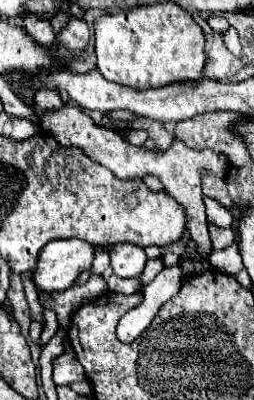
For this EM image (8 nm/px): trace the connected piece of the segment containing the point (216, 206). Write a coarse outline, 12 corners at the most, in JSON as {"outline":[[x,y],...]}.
{"outline":[[203,196],[207,220],[217,226],[233,224],[231,212],[217,200]]}

